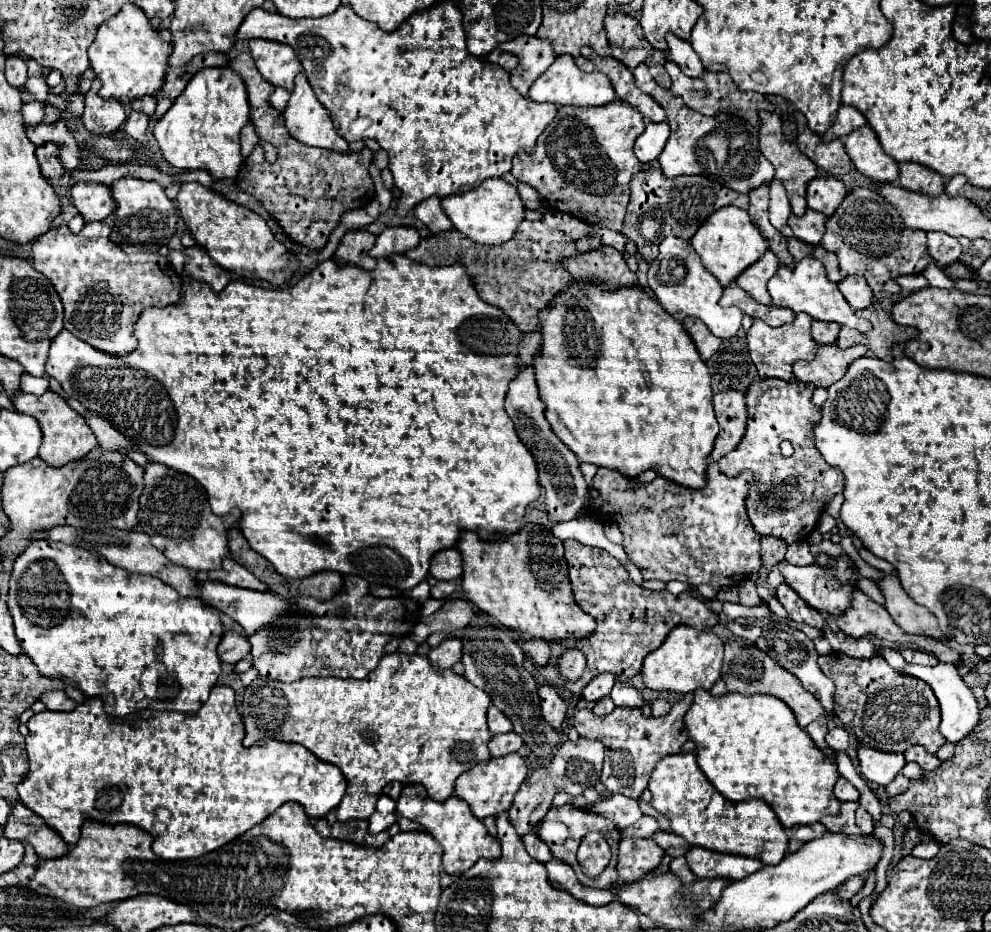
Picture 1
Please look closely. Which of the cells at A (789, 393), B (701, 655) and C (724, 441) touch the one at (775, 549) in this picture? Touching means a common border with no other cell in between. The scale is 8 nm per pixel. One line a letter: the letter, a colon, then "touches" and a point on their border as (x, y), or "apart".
A: touches (776, 537)
B: apart
C: apart

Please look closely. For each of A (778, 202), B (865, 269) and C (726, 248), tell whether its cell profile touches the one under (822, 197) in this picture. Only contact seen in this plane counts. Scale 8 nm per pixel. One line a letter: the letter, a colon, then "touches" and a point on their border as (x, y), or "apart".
A: apart
B: touches (838, 206)
C: apart

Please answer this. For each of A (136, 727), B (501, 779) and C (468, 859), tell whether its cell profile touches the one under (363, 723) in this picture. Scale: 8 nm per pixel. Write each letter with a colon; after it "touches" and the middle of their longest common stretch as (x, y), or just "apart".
A: touches (294, 743)
B: touches (467, 770)
C: touches (427, 793)

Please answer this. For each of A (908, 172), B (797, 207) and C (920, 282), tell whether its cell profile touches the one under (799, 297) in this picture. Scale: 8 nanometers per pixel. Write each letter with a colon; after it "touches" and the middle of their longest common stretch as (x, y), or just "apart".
A: apart
B: apart
C: apart

